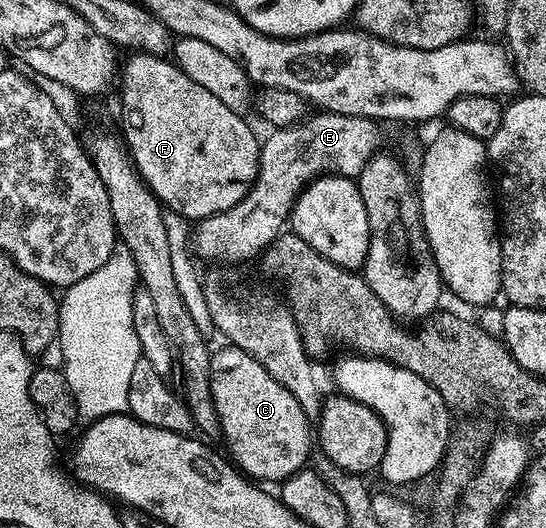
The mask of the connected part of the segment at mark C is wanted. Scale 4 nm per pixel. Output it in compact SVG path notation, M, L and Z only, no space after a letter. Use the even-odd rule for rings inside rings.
M217 348L210 363L210 395L214 395L214 407L224 428L223 440L228 441L227 452L249 478L260 483L285 481L305 468L313 456L313 422L302 411L302 403L258 359L241 349L227 348Z

